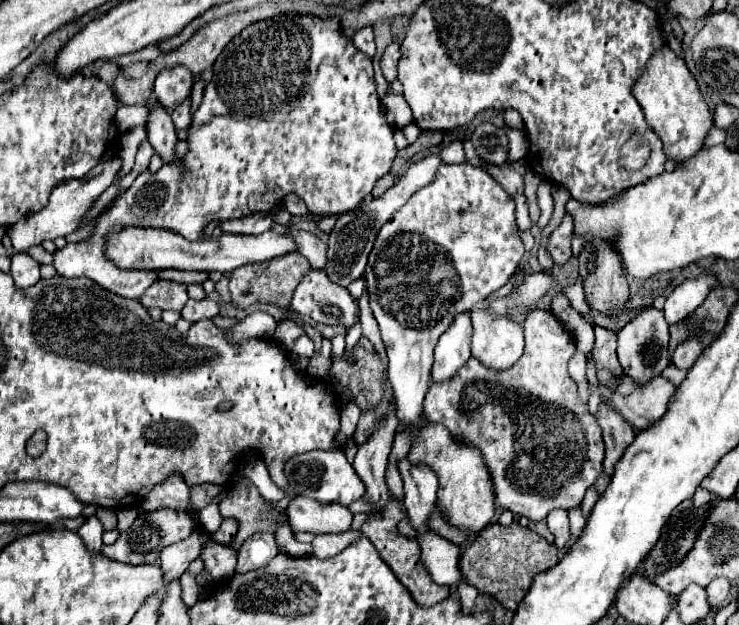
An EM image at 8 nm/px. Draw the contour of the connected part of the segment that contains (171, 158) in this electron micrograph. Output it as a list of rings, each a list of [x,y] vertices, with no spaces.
[[[155,105],[149,113],[149,123],[147,123],[147,139],[155,147],[157,155],[163,159],[163,163],[175,163],[179,161],[175,155],[175,145],[177,145],[177,133],[173,127],[173,121],[169,117],[169,111],[163,107]]]

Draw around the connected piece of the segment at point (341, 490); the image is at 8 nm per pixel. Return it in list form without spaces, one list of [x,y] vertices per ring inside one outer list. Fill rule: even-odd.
[[[339,449],[309,451],[309,453],[303,453],[303,455],[291,457],[285,463],[285,475],[287,475],[287,481],[289,481],[289,489],[295,495],[311,497],[311,499],[319,501],[321,505],[339,503],[339,505],[347,507],[349,503],[357,501],[363,495],[363,491],[365,491],[361,479],[353,471],[351,463],[345,459],[343,451],[339,451]]]

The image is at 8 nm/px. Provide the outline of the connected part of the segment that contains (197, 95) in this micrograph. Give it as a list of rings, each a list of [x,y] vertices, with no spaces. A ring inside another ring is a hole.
[[[199,75],[194,78],[194,85],[191,92],[191,116],[197,111],[199,105],[201,104],[203,100],[203,94],[204,94],[204,82],[202,79],[202,76]]]

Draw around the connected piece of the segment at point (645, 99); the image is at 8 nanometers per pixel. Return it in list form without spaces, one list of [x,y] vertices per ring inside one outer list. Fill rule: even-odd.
[[[665,47],[649,61],[645,75],[641,75],[641,79],[633,87],[633,95],[643,107],[647,125],[661,137],[667,159],[683,165],[685,161],[695,157],[697,151],[703,149],[705,137],[713,127],[711,111],[699,91],[695,75],[689,71],[685,61],[677,57],[669,47]]]

